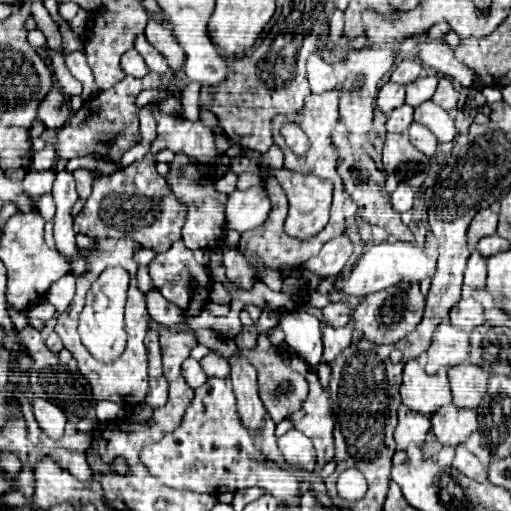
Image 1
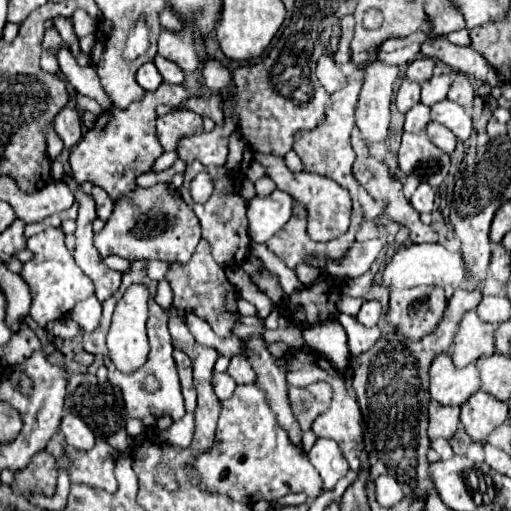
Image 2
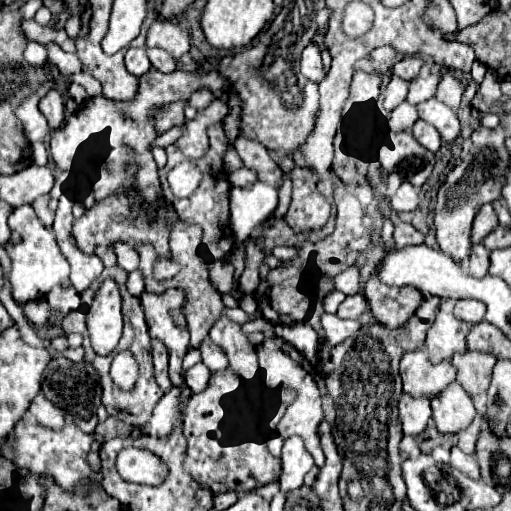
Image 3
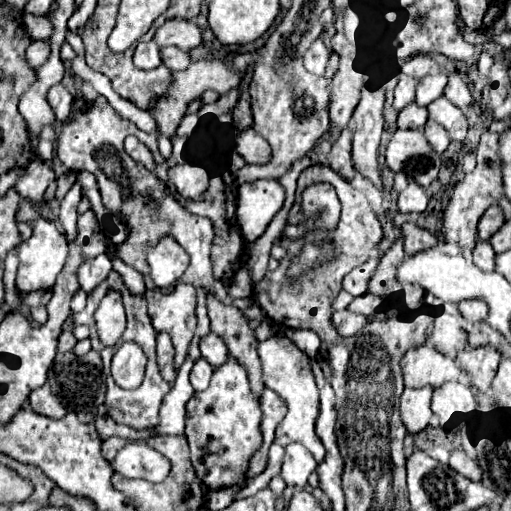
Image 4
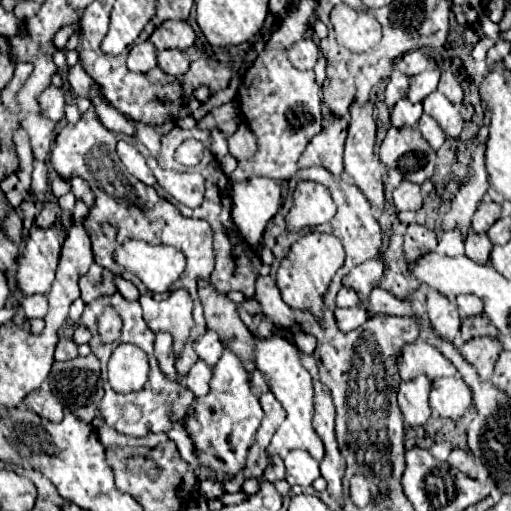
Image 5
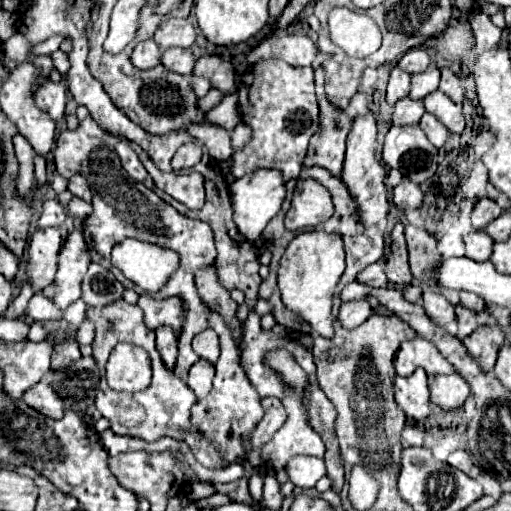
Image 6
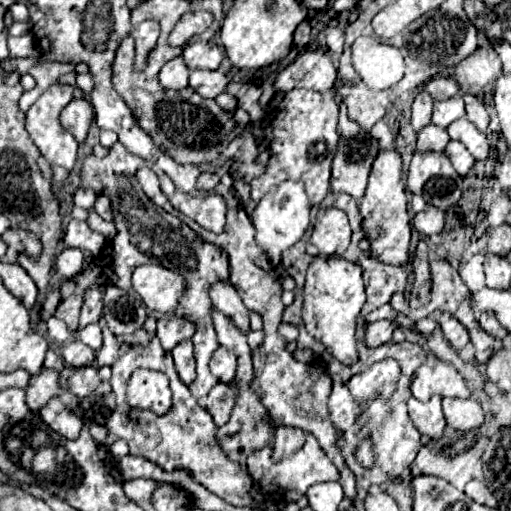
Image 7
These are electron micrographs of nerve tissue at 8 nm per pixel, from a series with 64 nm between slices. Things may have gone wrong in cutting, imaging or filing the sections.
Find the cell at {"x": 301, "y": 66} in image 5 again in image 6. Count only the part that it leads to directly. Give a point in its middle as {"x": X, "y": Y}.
{"x": 298, "y": 50}

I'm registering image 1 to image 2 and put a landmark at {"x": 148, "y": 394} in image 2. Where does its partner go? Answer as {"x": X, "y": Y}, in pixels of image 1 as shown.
{"x": 120, "y": 380}

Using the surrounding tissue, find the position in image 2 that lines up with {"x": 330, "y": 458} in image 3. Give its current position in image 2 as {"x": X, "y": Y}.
{"x": 362, "y": 462}

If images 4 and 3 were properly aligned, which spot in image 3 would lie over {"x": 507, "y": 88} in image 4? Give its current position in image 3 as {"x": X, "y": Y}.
{"x": 499, "y": 85}

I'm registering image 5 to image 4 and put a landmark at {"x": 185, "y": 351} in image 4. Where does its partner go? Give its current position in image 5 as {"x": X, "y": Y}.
{"x": 182, "y": 354}

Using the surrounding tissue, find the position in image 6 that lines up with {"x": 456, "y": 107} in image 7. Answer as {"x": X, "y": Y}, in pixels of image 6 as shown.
{"x": 433, "y": 78}

